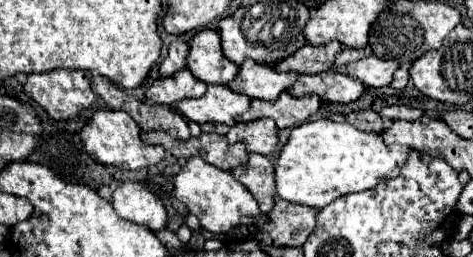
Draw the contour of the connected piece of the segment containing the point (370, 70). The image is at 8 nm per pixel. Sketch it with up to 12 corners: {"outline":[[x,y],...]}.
{"outline":[[376,55],[348,63],[338,71],[366,87],[390,85],[398,61]]}

